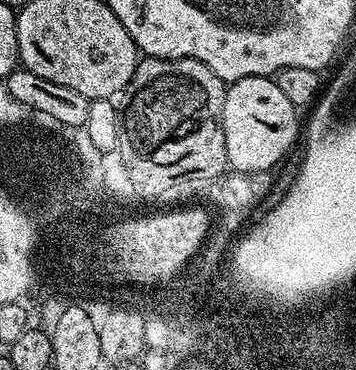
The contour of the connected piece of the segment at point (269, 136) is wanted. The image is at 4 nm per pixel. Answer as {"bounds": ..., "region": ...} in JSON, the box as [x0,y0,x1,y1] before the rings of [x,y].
{"bounds":[224,77,302,172],"region":[[[244,77],[241,81],[233,81],[227,86],[224,95],[224,138],[226,139],[226,155],[228,164],[233,170],[242,172],[262,172],[271,170],[292,149],[296,136],[301,136],[302,121],[296,118],[297,106],[282,95],[272,77]]]}

